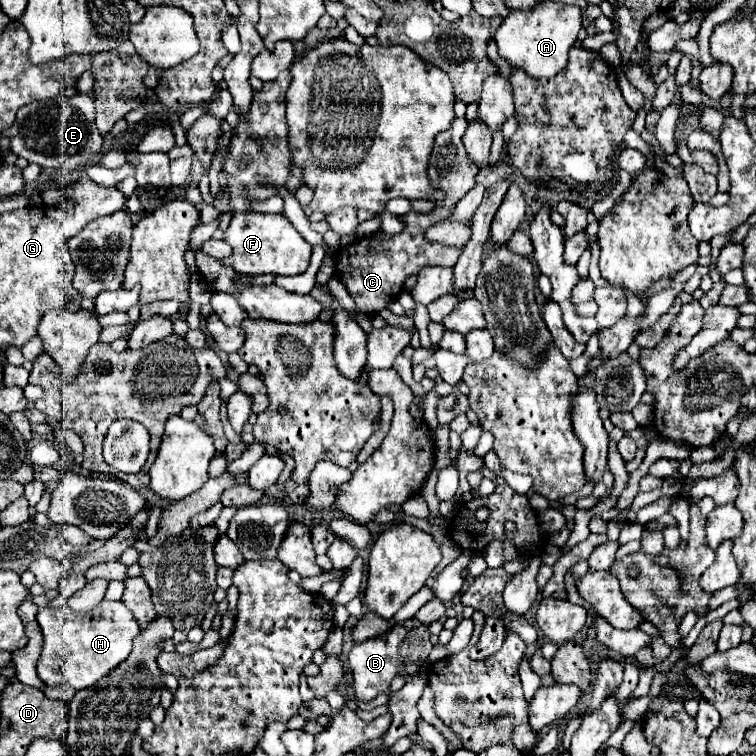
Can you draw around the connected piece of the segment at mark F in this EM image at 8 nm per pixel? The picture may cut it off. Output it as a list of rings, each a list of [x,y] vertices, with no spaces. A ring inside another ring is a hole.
[[[236,212],[230,226],[224,232],[224,240],[232,246],[232,256],[224,258],[222,264],[242,274],[300,274],[308,268],[312,246],[302,234],[290,224],[284,214],[260,214],[260,212]]]

